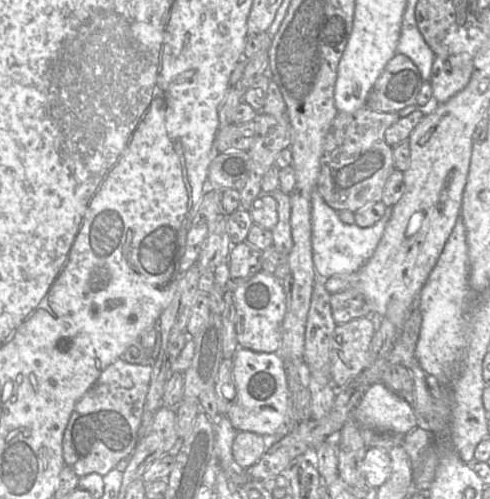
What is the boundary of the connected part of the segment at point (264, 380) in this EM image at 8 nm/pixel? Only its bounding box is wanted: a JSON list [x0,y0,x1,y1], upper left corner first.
[226,347,288,439]

